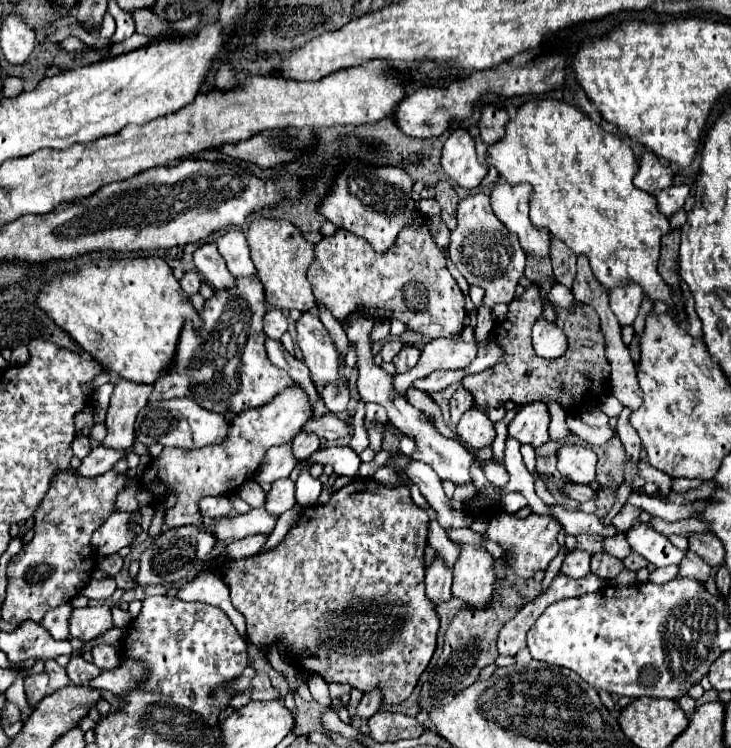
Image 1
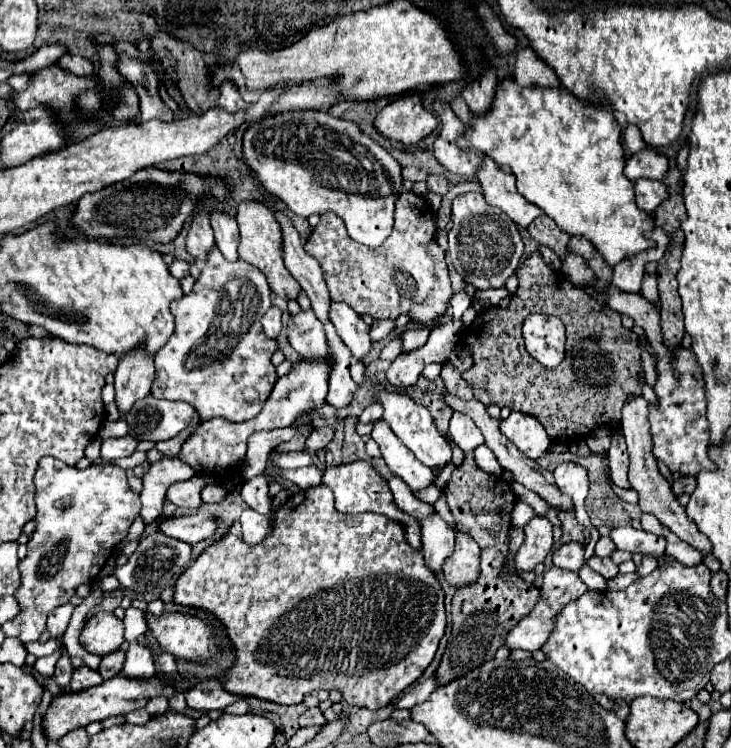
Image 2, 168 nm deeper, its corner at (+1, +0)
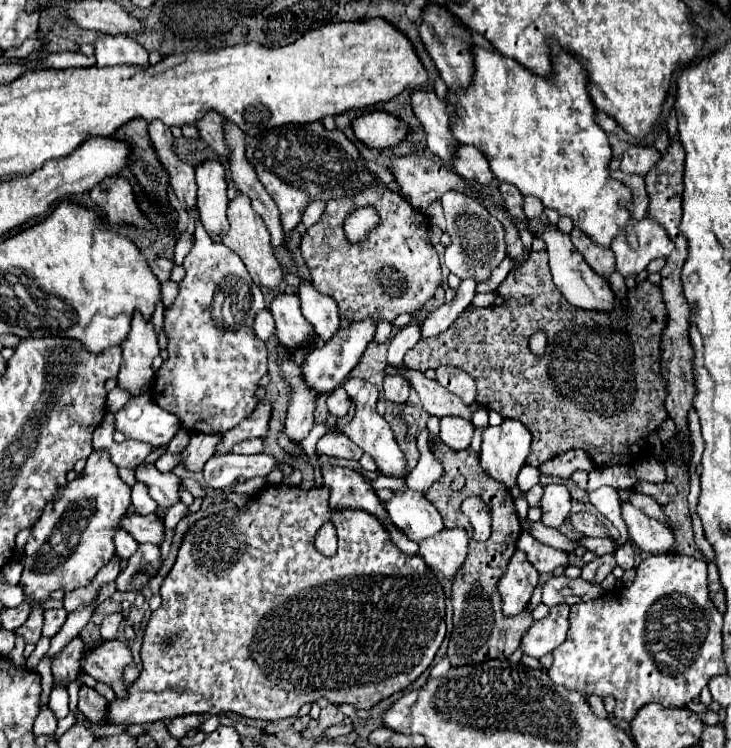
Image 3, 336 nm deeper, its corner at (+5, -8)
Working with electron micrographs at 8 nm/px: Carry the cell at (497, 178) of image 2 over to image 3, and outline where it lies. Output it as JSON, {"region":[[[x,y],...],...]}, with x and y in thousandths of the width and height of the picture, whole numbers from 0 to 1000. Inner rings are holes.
{"region":[[[625,195],[620,227],[642,243],[669,246],[674,241],[663,206],[658,201],[653,201],[650,195]]]}

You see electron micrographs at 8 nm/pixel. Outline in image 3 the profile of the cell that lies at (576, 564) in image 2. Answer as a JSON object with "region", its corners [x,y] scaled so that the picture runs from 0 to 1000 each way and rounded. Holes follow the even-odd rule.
{"region":[[[713,711],[713,719],[707,722],[707,733],[721,741],[721,749],[737,762],[737,765],[756,765],[762,757],[776,754],[776,738],[759,735],[754,730],[746,730],[735,725],[724,711]]]}

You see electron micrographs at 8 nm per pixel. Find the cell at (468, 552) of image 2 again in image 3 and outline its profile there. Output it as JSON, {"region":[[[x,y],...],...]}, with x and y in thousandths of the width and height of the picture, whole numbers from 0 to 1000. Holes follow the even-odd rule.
{"region":[[[609,706],[601,714],[573,725],[573,741],[579,749],[606,765],[611,773],[620,773],[639,741],[639,711],[631,706]]]}

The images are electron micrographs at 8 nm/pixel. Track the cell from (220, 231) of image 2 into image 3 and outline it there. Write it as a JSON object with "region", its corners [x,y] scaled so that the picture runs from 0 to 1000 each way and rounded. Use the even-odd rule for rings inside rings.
{"region":[[[280,214],[267,222],[269,238],[269,278],[275,286],[275,297],[283,305],[286,316],[300,321],[300,313],[313,305],[311,299],[311,243],[308,225],[300,214]]]}

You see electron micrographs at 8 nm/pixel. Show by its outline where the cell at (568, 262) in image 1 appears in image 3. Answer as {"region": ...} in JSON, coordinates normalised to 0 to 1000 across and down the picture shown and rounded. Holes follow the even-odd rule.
{"region":[[[715,262],[715,283],[721,291],[737,291],[743,286],[746,275],[735,270],[732,262]]]}

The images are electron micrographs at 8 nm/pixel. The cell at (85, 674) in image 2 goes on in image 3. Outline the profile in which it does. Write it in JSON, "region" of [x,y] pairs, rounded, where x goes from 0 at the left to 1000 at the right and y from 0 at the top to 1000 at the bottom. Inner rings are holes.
{"region":[[[111,917],[111,922],[108,922],[108,952],[130,968],[146,968],[146,936],[127,920]]]}

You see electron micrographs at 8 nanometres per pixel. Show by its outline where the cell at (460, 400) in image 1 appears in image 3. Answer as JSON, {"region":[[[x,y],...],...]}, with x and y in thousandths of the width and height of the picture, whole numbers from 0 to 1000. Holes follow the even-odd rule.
{"region":[[[603,489],[598,492],[598,511],[617,527],[628,529],[636,540],[650,537],[650,511],[636,495],[628,495],[622,489]]]}

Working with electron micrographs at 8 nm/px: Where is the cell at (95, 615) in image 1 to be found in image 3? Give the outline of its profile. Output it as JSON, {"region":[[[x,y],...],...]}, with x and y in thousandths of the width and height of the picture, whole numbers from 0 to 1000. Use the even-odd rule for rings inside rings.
{"region":[[[144,856],[135,866],[114,877],[114,896],[133,912],[149,914],[160,933],[174,933],[174,914],[168,912],[168,893],[182,882],[174,861],[160,856]]]}

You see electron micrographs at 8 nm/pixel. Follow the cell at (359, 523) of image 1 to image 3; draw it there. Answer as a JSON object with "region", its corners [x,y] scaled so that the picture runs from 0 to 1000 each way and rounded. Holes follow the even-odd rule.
{"region":[[[365,647],[363,652],[357,652],[346,666],[338,668],[338,674],[332,679],[316,679],[316,682],[305,682],[300,687],[289,687],[289,690],[280,690],[275,693],[272,698],[261,701],[248,722],[248,730],[245,730],[245,738],[242,738],[242,749],[237,754],[237,759],[231,762],[231,767],[226,770],[223,781],[220,781],[220,810],[207,818],[207,826],[201,832],[201,840],[198,840],[198,850],[196,850],[196,864],[193,864],[193,874],[198,874],[198,890],[196,890],[196,898],[193,904],[187,906],[187,912],[182,912],[176,917],[176,933],[174,936],[166,936],[160,933],[157,939],[149,941],[149,960],[155,960],[152,968],[207,968],[212,963],[234,963],[239,957],[256,957],[256,955],[308,955],[308,952],[321,952],[321,955],[330,955],[330,957],[338,957],[338,960],[357,960],[357,963],[384,963],[384,960],[395,960],[395,957],[406,957],[409,947],[415,941],[425,941],[436,933],[447,933],[453,941],[483,941],[488,949],[508,949],[516,939],[521,939],[524,933],[532,933],[535,928],[543,928],[549,922],[554,922],[560,914],[565,914],[592,885],[595,880],[595,872],[601,869],[606,853],[609,853],[609,797],[606,797],[606,786],[595,770],[595,765],[581,754],[581,749],[576,743],[560,743],[560,741],[551,741],[535,722],[532,711],[527,709],[524,698],[518,693],[513,693],[510,687],[502,687],[499,682],[483,682],[483,679],[466,679],[466,682],[456,682],[450,679],[450,655],[445,655],[445,650],[436,650],[436,652],[423,652],[423,655],[415,655],[409,650],[398,650],[398,647]],[[445,698],[456,698],[458,709],[461,709],[461,717],[464,717],[464,733],[461,733],[461,741],[456,746],[445,746],[434,738],[431,733],[431,714],[436,711],[439,701]],[[226,853],[234,853],[234,861],[223,861]]]}

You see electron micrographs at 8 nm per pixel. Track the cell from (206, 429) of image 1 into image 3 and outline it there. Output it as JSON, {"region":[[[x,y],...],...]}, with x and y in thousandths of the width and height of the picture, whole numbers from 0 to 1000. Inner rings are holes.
{"region":[[[204,527],[182,529],[163,551],[157,551],[157,564],[160,575],[174,586],[204,591],[212,599],[234,591],[248,572],[248,564],[204,535]]]}

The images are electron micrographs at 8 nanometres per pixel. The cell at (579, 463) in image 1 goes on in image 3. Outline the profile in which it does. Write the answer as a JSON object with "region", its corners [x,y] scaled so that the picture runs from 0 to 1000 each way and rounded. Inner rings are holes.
{"region":[[[748,647],[746,660],[740,666],[740,698],[751,706],[767,706],[778,693],[781,663],[770,647]]]}

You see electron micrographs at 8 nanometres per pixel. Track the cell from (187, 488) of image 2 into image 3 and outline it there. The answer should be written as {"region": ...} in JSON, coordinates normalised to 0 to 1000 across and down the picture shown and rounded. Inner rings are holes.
{"region":[[[193,620],[185,628],[187,644],[196,644],[204,652],[204,663],[223,679],[231,679],[245,671],[245,639],[237,631],[218,631],[209,620]]]}

